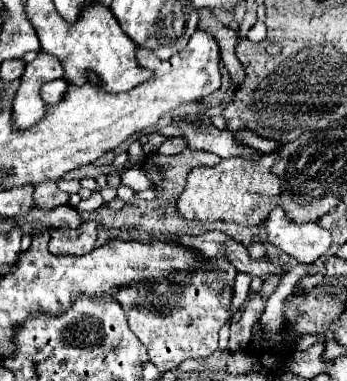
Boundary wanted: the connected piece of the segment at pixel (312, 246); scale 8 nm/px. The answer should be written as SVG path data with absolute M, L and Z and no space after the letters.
M275 207L265 221L269 243L299 263L315 263L331 245L331 233L319 223L289 221L281 207Z

